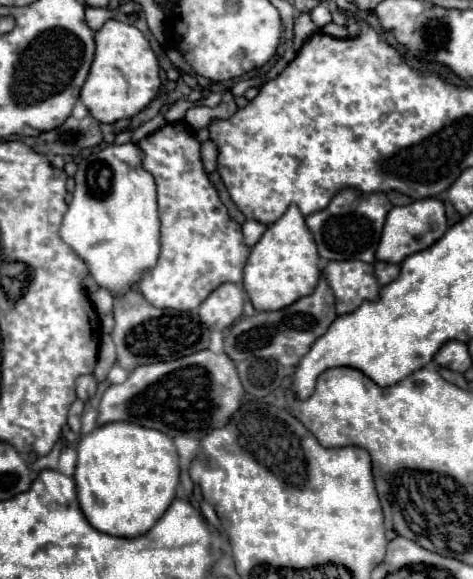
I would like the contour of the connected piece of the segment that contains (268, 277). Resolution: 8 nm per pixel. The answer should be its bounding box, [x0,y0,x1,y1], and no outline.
[244,205,320,311]

